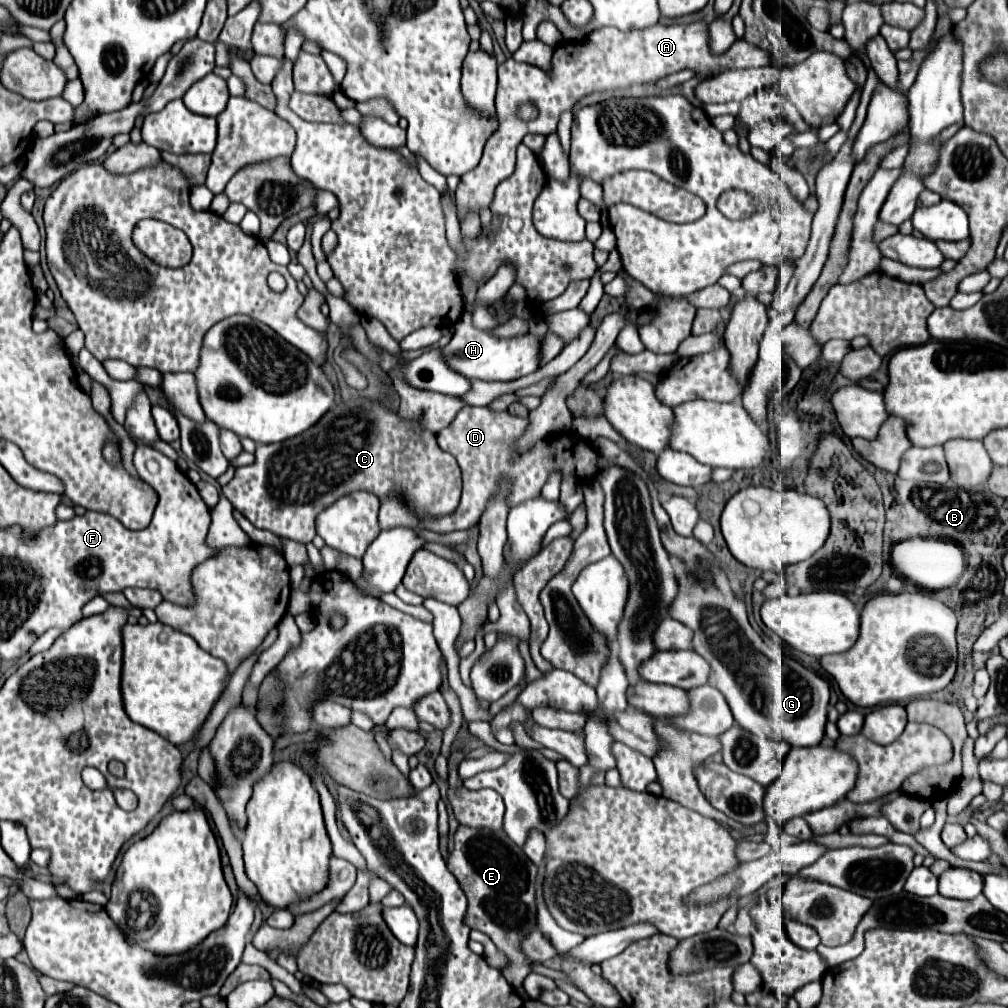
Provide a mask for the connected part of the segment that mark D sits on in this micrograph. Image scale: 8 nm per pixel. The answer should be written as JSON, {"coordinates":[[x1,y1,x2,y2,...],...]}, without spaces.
{"coordinates":[[486,406,484,408,464,408,458,412,454,422,438,432,438,446,446,452,450,452,460,470,462,470,462,498,460,506,454,514,448,514,444,518,424,518,422,524,428,530,434,532,452,532,452,530,468,530,470,526,478,524,486,502,490,496,498,490,498,478,510,476,512,478,512,494,510,494,510,506,520,504,522,500,534,498,540,494,548,474,552,470,562,470,562,474,572,474,576,478,590,478,598,472,602,460,600,454,582,438,574,434,562,434,558,438,552,438,548,442,536,442,536,446,522,454,514,456,510,446,520,438,520,434,526,430,528,418,516,418,504,412,492,412]]}

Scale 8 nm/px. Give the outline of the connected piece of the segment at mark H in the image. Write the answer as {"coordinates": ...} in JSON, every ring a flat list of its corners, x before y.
{"coordinates":[[464,314,460,318,460,322,456,324,454,336,446,346,438,346,438,350,442,352,446,364,458,372,460,376,472,380,500,380,500,382,508,382,508,380,516,380,522,378,530,372,536,372,538,368,538,356,540,356,540,340,538,336,526,334,526,336,518,336,518,338,496,338,486,330,478,330,472,326,472,318,468,314]]}

